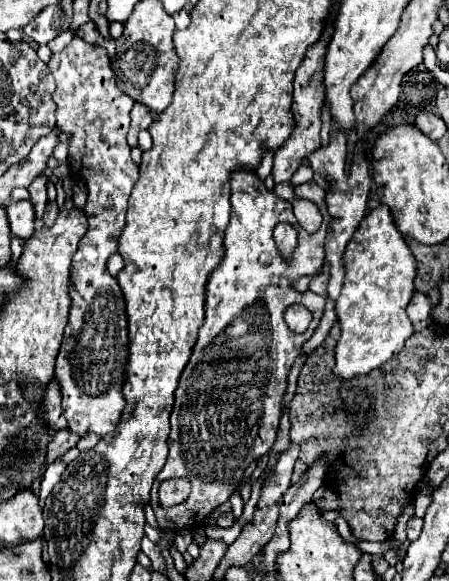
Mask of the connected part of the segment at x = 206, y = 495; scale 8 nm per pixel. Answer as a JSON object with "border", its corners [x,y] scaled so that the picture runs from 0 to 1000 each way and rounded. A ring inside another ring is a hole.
{"border":[[[528,287],[514,298],[514,380],[501,394],[501,442],[492,446],[492,453],[479,460],[479,466],[461,480],[457,556],[443,566],[443,583],[430,597],[430,611],[416,632],[408,635],[399,670],[390,673],[390,701],[381,711],[381,749],[376,749],[376,790],[367,797],[367,807],[345,824],[341,845],[336,845],[336,873],[341,873],[350,897],[359,907],[372,907],[381,900],[381,914],[412,910],[416,904],[430,907],[430,900],[434,904],[452,900],[479,873],[510,862],[514,849],[528,842],[532,828],[541,824],[546,807],[608,769],[617,756],[617,742],[621,742],[630,683],[644,663],[639,645],[661,611],[670,608],[670,594],[697,577],[697,570],[706,566],[715,552],[715,542],[724,532],[724,511],[702,508],[693,501],[670,504],[648,487],[675,473],[697,473],[706,463],[719,460],[719,446],[724,446],[719,418],[724,418],[728,387],[737,373],[724,356],[724,329],[706,315],[693,312],[693,315],[661,318],[657,336],[675,343],[693,343],[702,353],[715,353],[719,387],[706,401],[684,401],[675,391],[666,391],[653,370],[648,346],[621,343],[608,329],[599,329],[563,291]],[[626,380],[639,380],[653,391],[666,391],[666,415],[661,415],[648,449],[626,442],[608,415],[608,394]],[[657,522],[679,525],[697,539],[697,552],[675,577],[653,573],[630,549],[635,532]],[[381,821],[425,824],[430,842],[412,866],[381,873],[381,880],[367,880],[367,873],[359,873],[350,862],[354,855],[350,845],[354,845],[354,835]]]}

